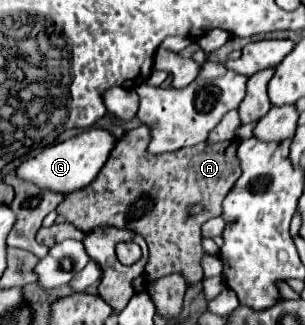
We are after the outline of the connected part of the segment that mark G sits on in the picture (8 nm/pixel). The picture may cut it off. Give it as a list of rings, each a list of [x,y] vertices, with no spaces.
[[[87,129],[87,131],[67,139],[67,141],[61,141],[57,145],[47,147],[37,157],[23,161],[17,169],[17,175],[21,179],[35,183],[37,187],[47,187],[47,189],[53,189],[53,191],[71,193],[71,191],[77,191],[81,187],[87,187],[97,177],[97,173],[101,171],[101,167],[109,159],[115,143],[117,143],[117,137],[111,131]]]

